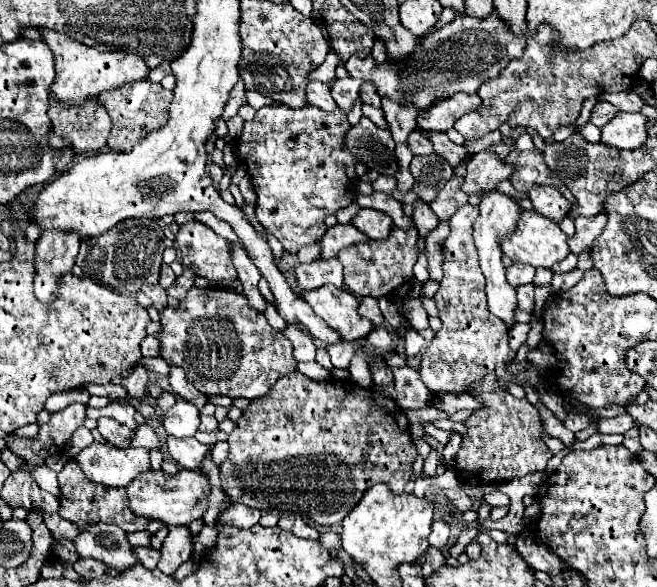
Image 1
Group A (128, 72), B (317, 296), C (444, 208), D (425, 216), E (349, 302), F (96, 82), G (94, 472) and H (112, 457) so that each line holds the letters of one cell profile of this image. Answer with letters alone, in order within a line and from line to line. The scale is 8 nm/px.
A F
B E
C
D
G H

